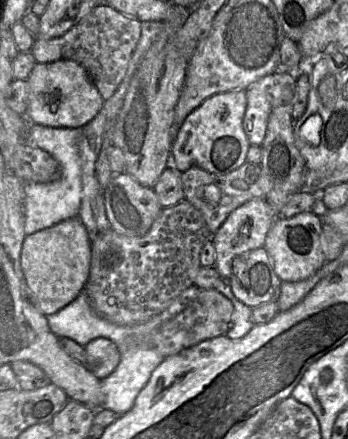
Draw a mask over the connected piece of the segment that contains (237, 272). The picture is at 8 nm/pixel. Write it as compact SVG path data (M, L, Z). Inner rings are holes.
M264 247L247 251L234 258L228 280L234 296L250 308L277 302L281 280Z

